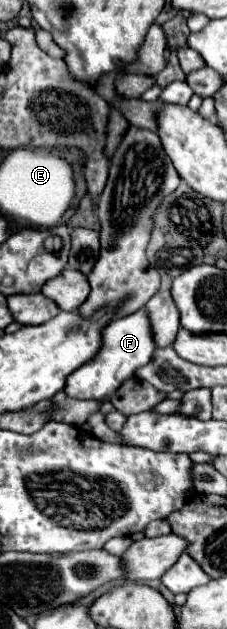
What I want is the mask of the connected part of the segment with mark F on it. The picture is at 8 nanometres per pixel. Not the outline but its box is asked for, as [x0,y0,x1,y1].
[63,308,155,400]

